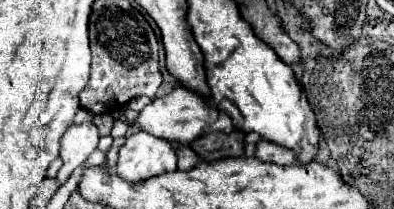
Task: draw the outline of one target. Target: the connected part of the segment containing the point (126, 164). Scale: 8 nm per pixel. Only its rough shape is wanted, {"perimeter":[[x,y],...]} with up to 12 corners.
{"perimeter":[[133,133],[119,149],[117,173],[145,181],[175,171],[169,141]]}

